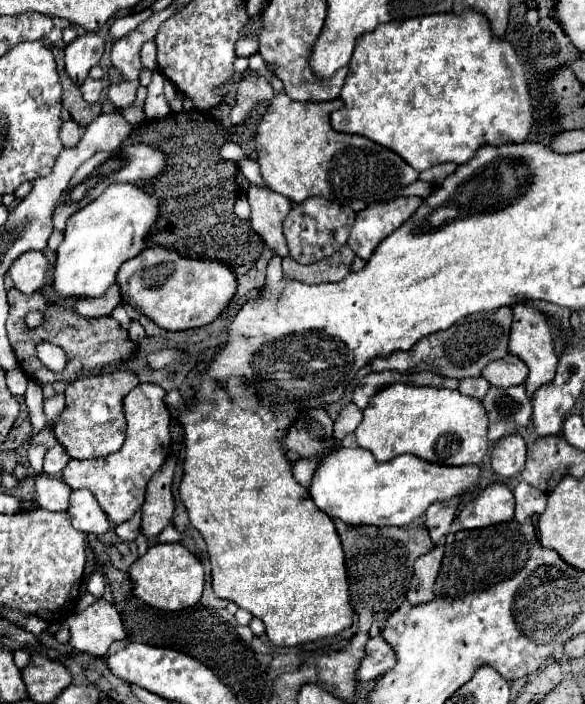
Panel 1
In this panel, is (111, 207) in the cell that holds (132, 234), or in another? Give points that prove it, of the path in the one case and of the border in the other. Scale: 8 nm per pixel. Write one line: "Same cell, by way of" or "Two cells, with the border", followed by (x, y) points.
Same cell, by way of (117, 235), (127, 212)

